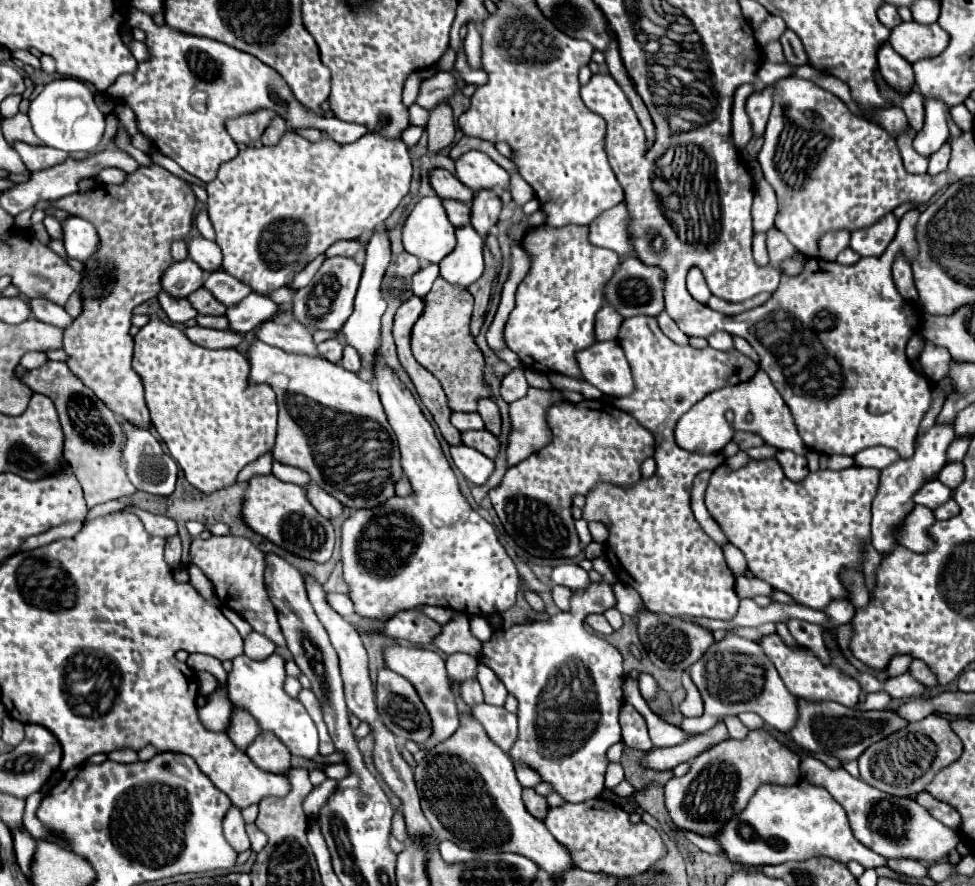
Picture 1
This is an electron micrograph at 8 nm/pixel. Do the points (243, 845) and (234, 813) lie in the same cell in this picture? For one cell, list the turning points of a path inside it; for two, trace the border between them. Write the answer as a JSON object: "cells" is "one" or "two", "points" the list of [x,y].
{"cells":"one","points":[[240,829]]}

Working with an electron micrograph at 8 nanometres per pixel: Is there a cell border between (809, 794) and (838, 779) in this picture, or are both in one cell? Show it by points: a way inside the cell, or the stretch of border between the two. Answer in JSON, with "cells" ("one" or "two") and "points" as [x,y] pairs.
{"cells":"two","points":[[801,778],[807,779],[807,782],[814,785],[827,788],[832,797],[846,811],[854,837],[874,851]]}

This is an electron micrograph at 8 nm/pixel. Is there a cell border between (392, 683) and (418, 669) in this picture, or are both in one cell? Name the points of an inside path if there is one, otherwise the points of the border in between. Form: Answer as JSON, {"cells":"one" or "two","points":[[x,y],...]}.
{"cells":"two","points":[[385,666],[412,683],[416,693],[418,693],[422,703],[424,703],[424,707],[428,710],[432,734],[427,742],[420,745]]}

